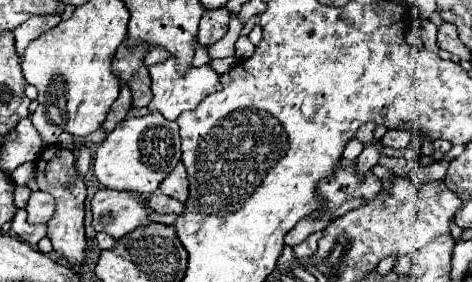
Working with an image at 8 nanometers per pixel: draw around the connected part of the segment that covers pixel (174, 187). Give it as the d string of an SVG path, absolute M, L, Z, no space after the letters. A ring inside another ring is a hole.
M182 162L176 164L176 168L164 178L164 182L160 184L162 194L172 196L180 202L188 200L188 178L186 178L186 168Z

